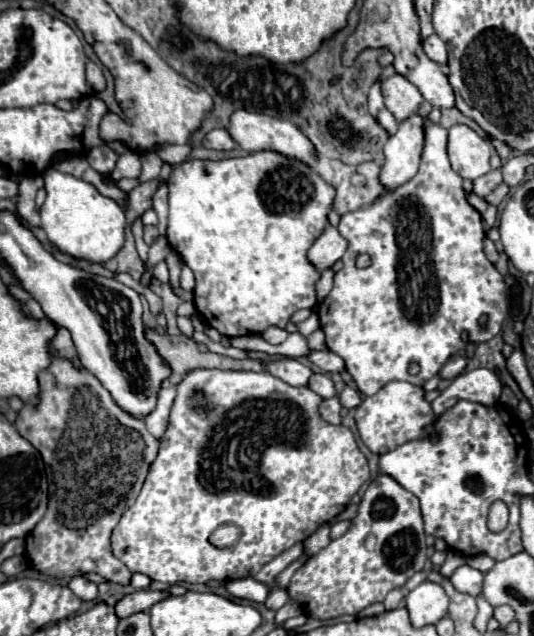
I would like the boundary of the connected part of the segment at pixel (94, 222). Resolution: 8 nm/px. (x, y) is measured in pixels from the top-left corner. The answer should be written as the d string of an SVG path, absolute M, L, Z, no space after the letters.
M47 169L43 173L47 199L39 209L41 227L47 233L49 241L63 253L87 259L93 263L105 263L125 243L125 213L113 199L105 199L91 183L77 179L73 175L61 173L57 169Z

